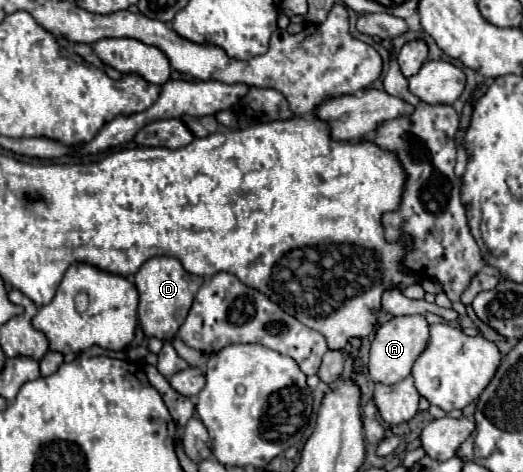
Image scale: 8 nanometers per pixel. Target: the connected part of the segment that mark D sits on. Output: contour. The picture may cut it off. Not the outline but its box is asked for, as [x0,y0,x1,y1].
[134,256,202,342]

